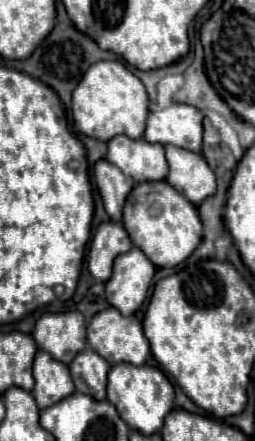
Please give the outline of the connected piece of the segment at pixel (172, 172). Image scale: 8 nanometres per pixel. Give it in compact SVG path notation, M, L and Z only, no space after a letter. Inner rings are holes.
M171 144L165 146L165 152L167 152L167 164L169 164L167 180L187 200L193 200L193 204L199 206L201 200L217 192L215 174L201 154L195 154Z

